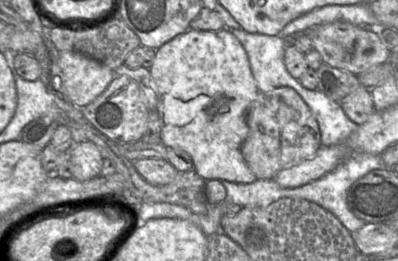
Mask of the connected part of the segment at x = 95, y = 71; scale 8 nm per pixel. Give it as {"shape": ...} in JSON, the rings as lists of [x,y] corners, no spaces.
{"shape":[[[60,51],[59,66],[68,97],[80,107],[95,100],[116,77],[108,66],[75,51]]]}

